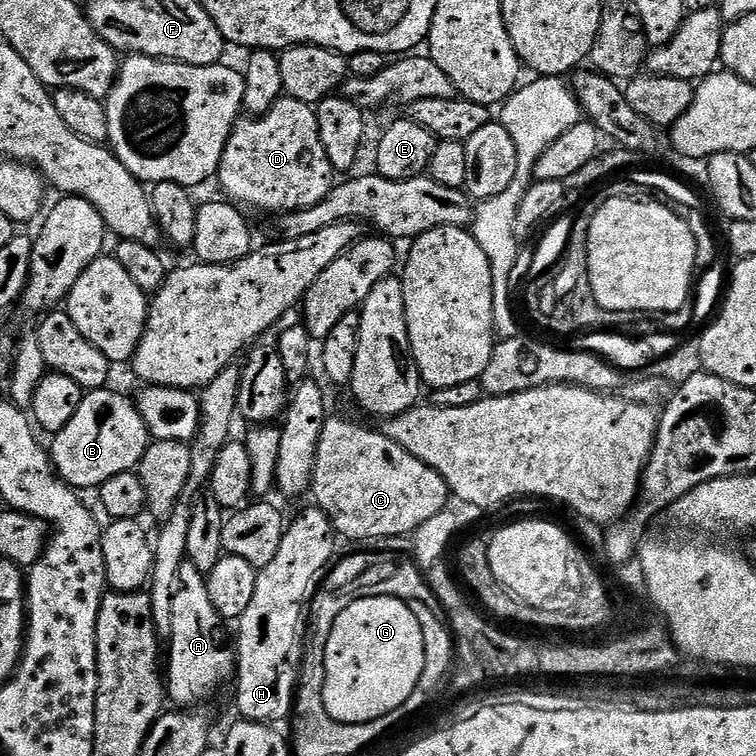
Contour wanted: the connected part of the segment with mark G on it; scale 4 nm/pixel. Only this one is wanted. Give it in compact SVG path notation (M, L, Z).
M395 595L356 600L334 622L324 655L324 705L343 724L365 724L382 718L410 698L422 678L425 651L417 618Z

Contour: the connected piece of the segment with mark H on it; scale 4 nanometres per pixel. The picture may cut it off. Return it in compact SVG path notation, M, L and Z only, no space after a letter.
M319 506L311 507L293 520L291 517L284 529L282 546L278 546L278 554L274 554L274 562L257 571L254 598L250 598L250 606L246 606L238 621L240 637L234 640L237 654L234 689L236 708L245 720L275 725L276 720L287 721L292 714L302 667L300 623L303 620L305 623L306 605L317 591L322 573L334 560L332 520Z

